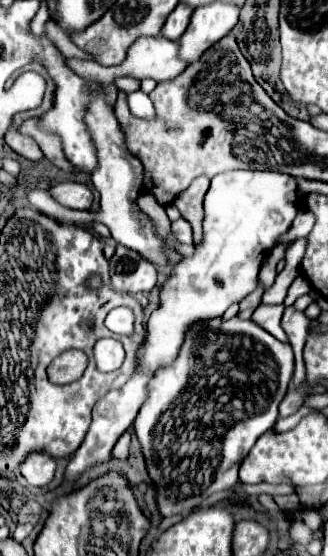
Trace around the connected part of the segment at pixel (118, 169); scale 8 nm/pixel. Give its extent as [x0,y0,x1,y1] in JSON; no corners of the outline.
[28,83,166,267]

